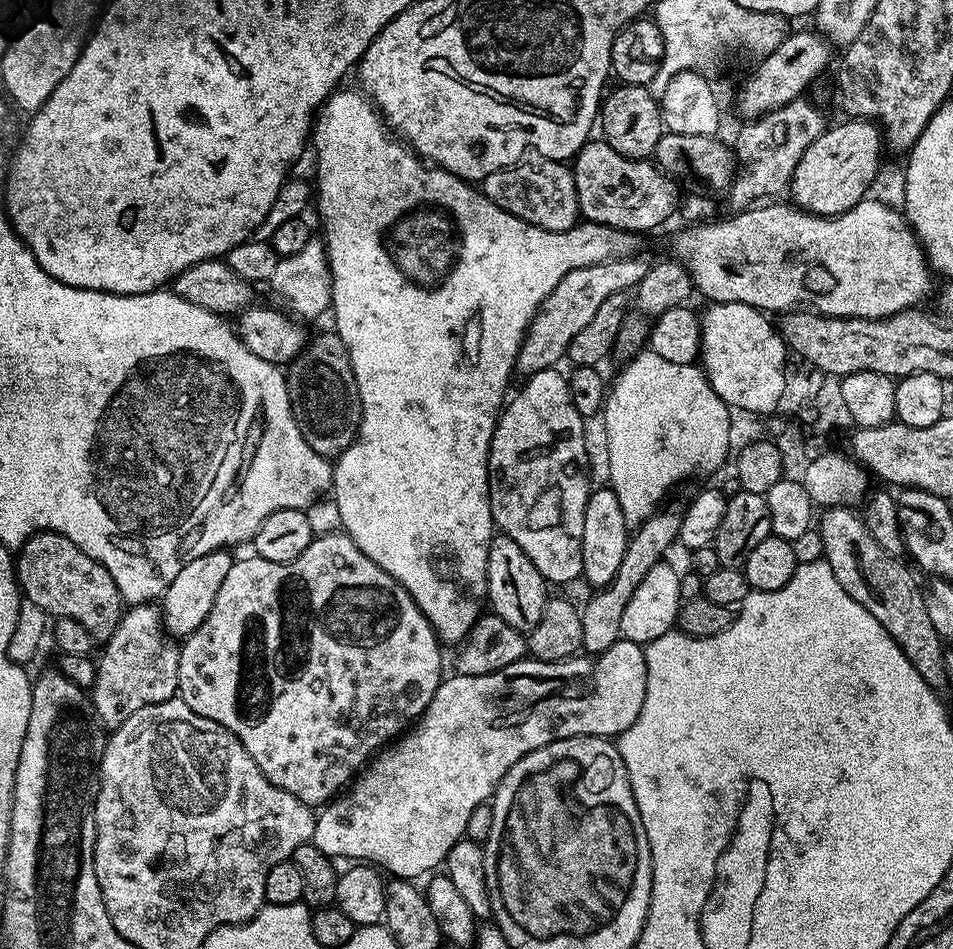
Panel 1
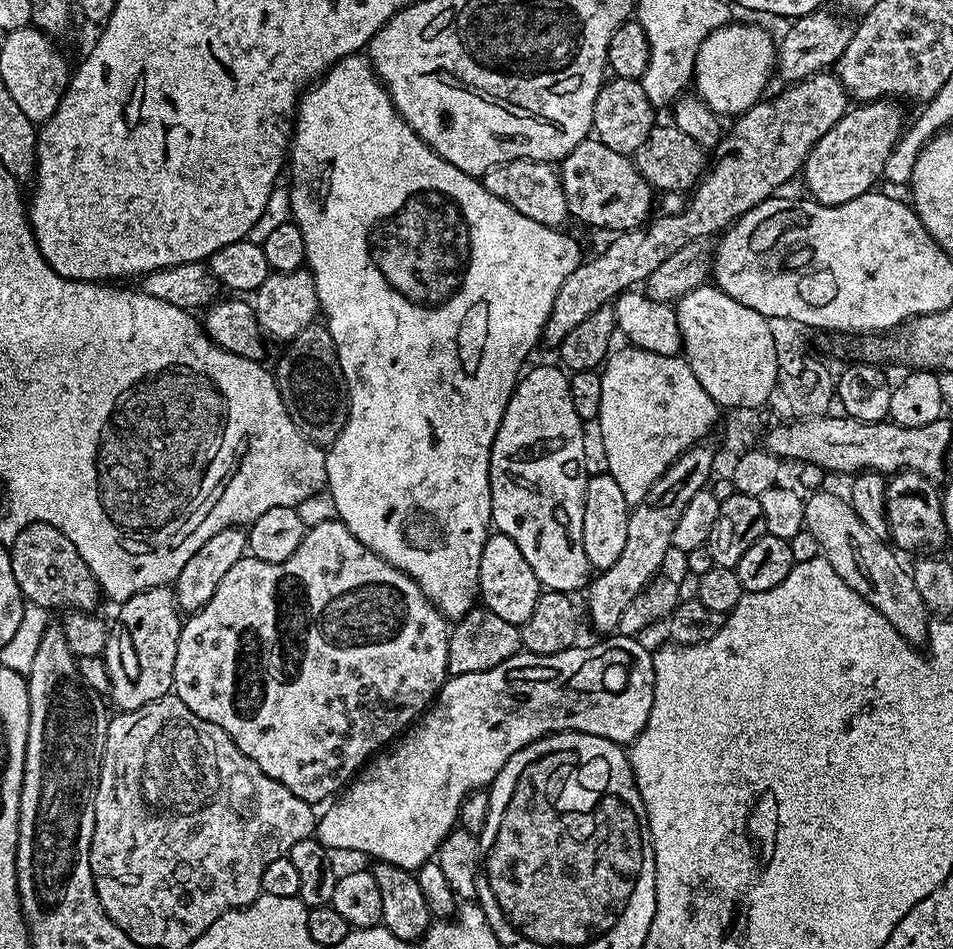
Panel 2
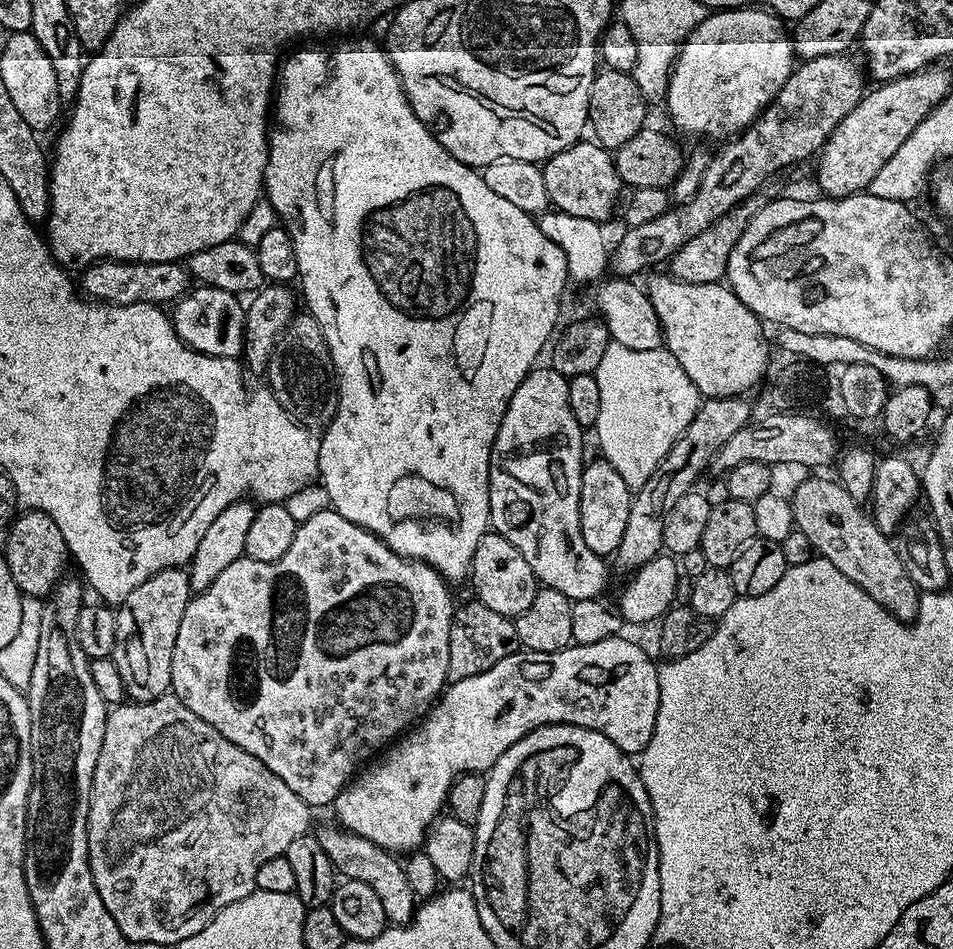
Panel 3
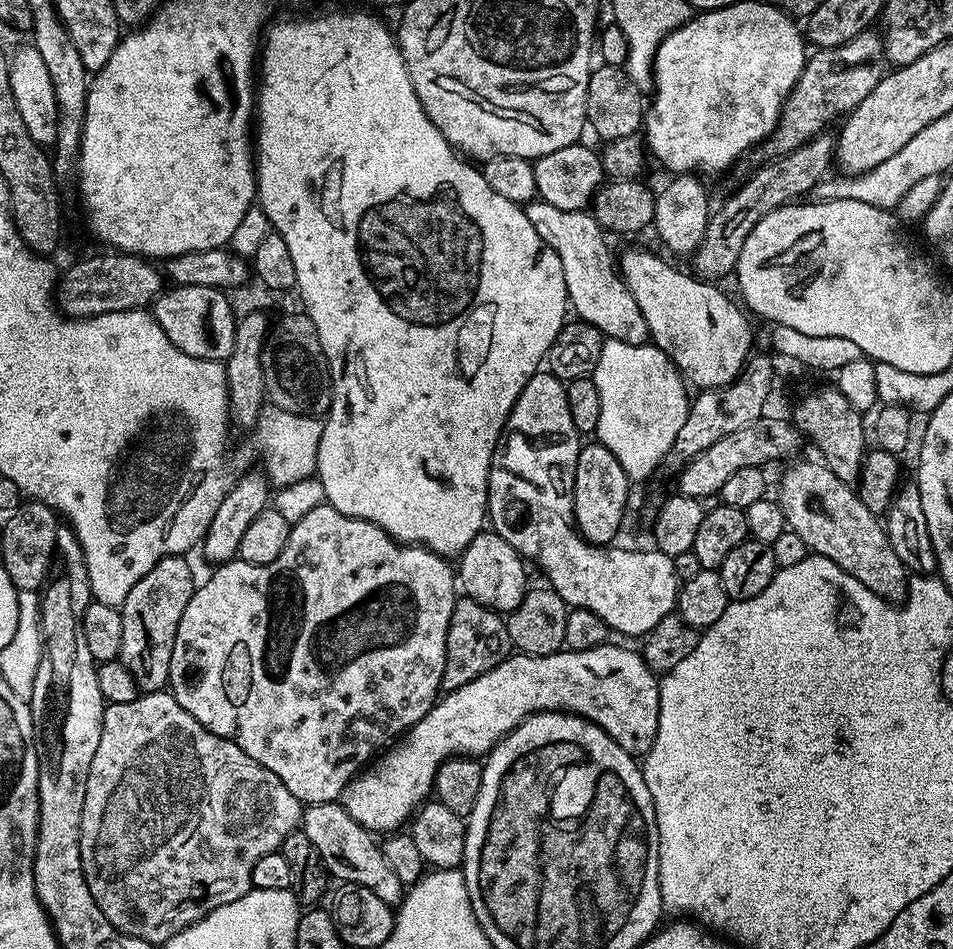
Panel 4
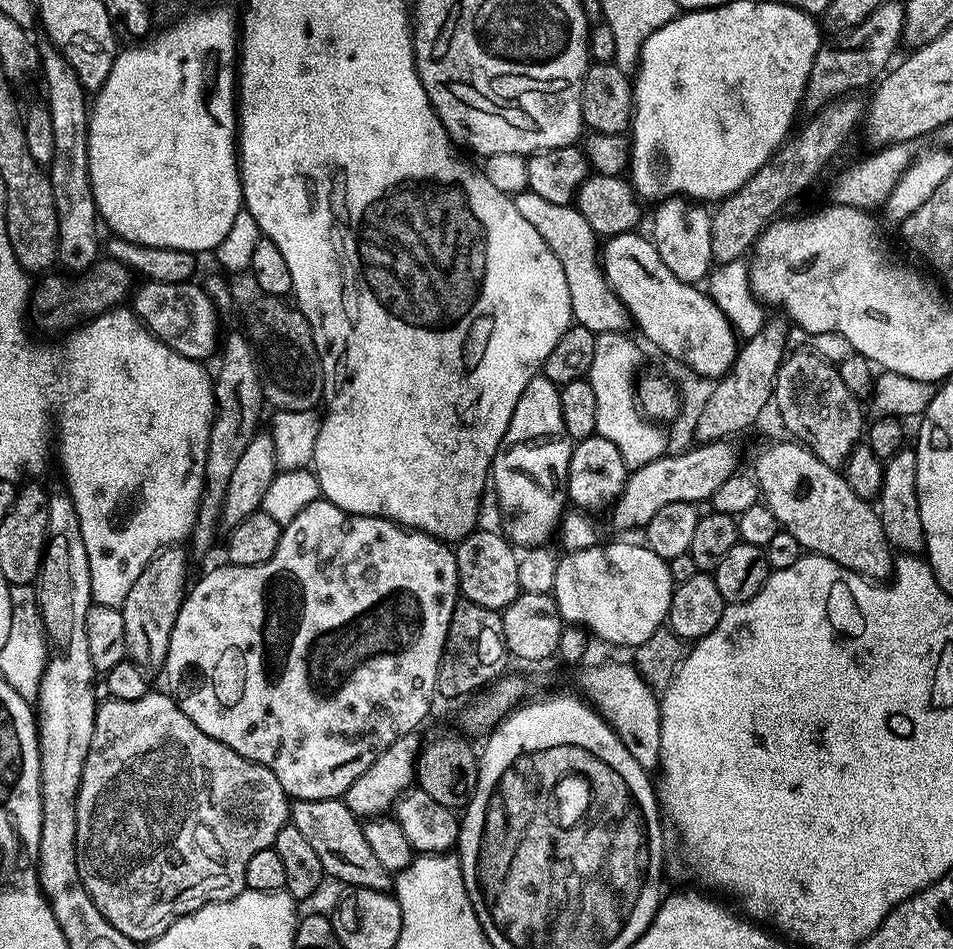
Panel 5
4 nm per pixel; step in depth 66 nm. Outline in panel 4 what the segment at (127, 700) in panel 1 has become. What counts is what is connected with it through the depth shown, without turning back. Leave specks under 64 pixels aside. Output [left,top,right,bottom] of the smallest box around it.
[119,556,198,693]

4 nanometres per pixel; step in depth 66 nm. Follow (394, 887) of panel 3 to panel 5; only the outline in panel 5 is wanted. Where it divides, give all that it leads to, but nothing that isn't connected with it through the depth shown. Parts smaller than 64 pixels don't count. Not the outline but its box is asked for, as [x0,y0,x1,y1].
[290,799,393,892]

